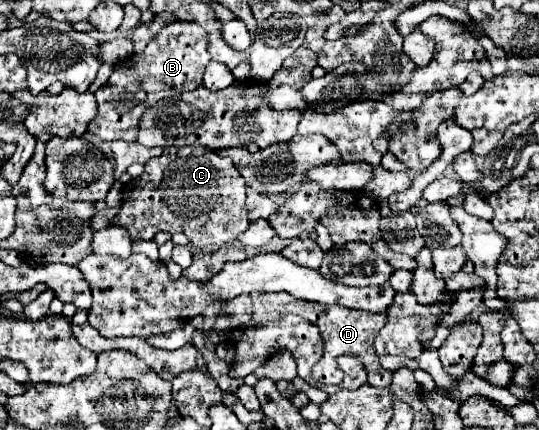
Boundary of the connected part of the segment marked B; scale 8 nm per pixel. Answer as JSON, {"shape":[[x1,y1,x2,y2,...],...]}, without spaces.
{"shape":[[171,23,161,29,145,47,141,55,131,55,123,63,115,65,109,81,99,87,95,93,99,103,99,113,89,125,89,133,101,137,103,141,123,139,127,143,137,141,139,121,145,113,147,105,143,99,149,99,149,107,153,107,161,99,169,99,183,91,193,91,203,81,203,71,211,55,207,51,207,31,195,23]]}

